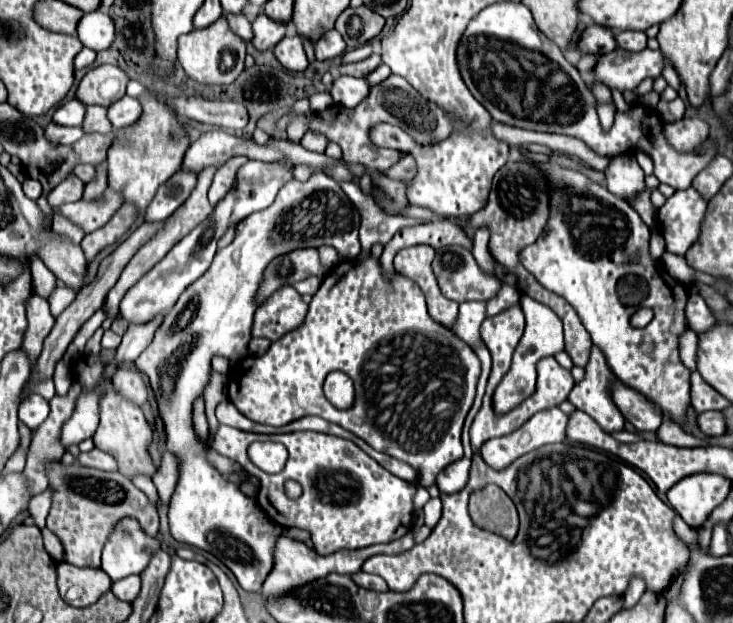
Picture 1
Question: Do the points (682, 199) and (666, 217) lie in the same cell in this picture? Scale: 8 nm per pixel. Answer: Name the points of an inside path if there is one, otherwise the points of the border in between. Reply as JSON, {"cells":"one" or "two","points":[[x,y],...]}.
{"cells":"one","points":[[675,209]]}

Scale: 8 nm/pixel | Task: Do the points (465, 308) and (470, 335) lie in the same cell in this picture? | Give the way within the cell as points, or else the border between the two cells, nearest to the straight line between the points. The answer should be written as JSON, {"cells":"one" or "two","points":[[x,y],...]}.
{"cells":"one","points":[[469,333]]}

